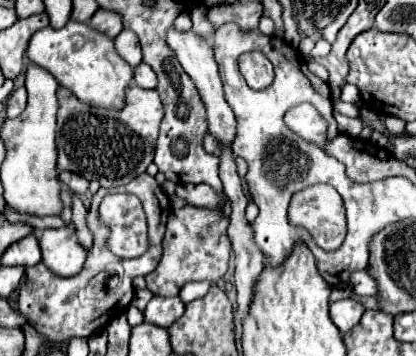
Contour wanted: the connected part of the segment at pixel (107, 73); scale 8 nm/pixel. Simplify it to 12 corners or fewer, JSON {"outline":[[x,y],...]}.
{"outline":[[88,23],[32,35],[26,57],[92,107],[124,107],[134,69]]}

